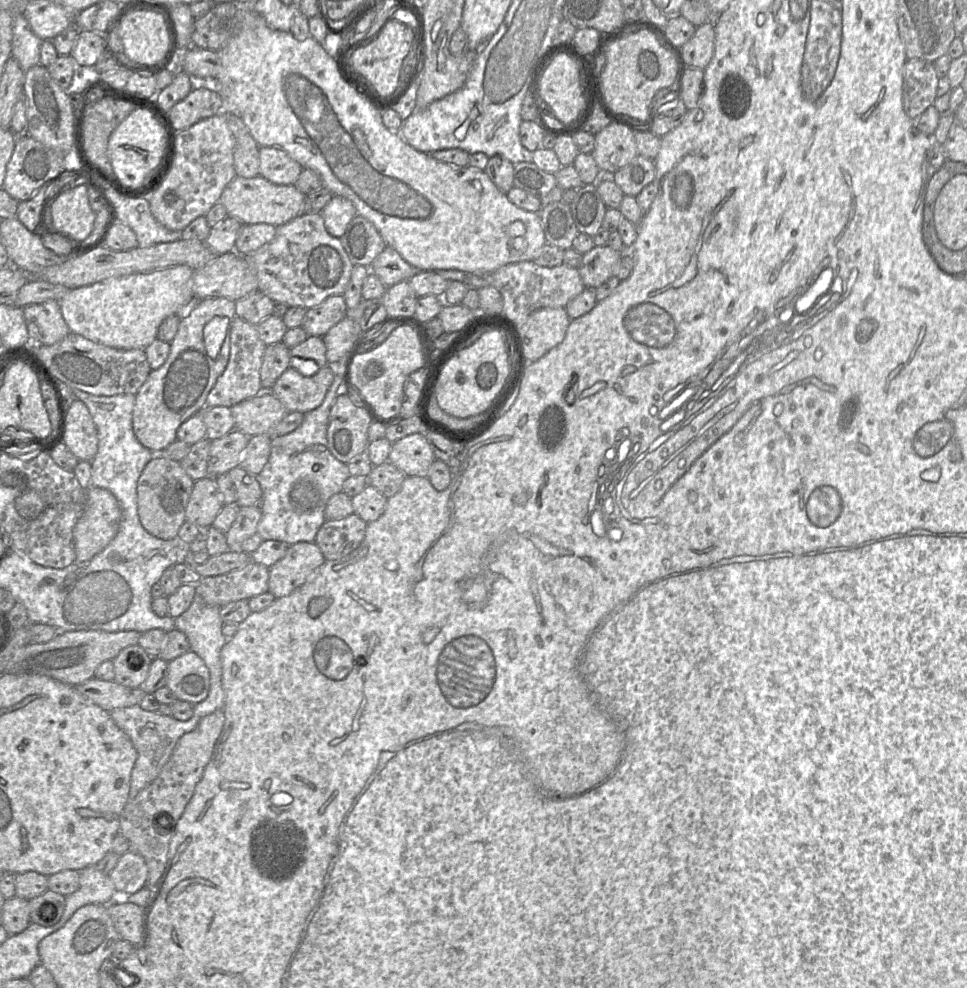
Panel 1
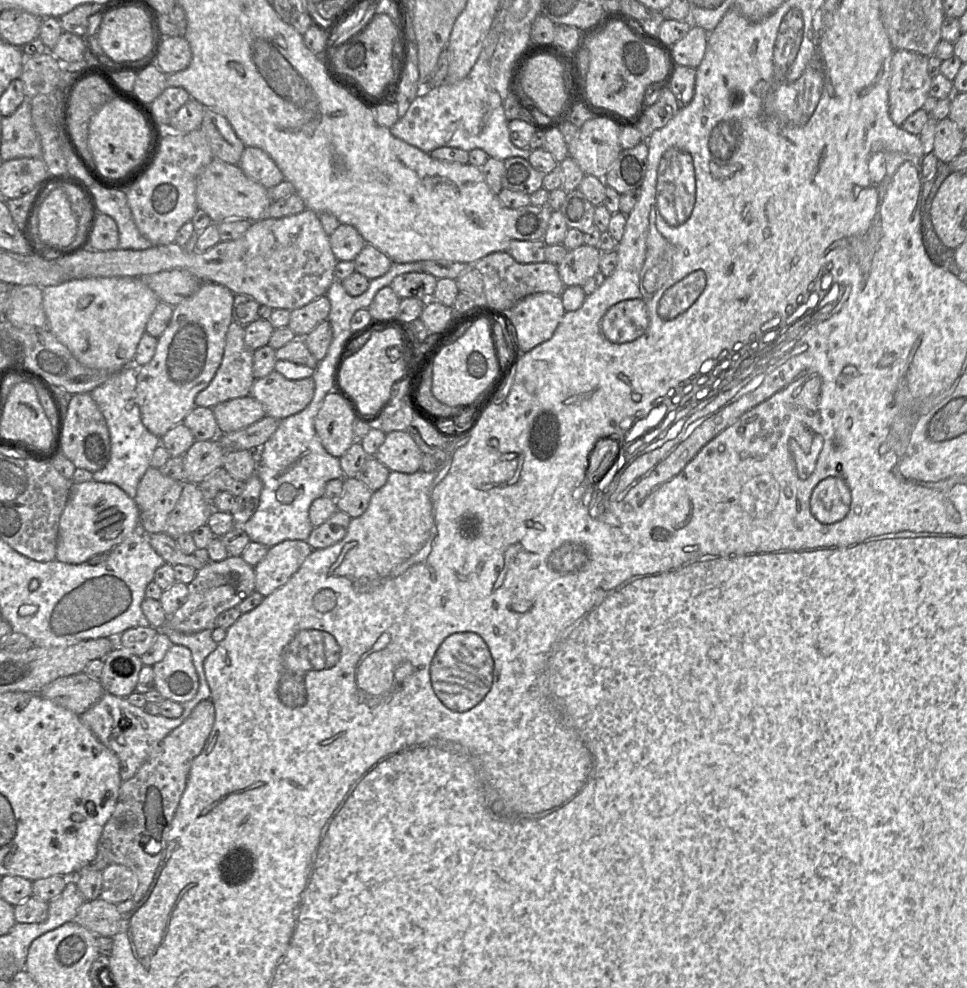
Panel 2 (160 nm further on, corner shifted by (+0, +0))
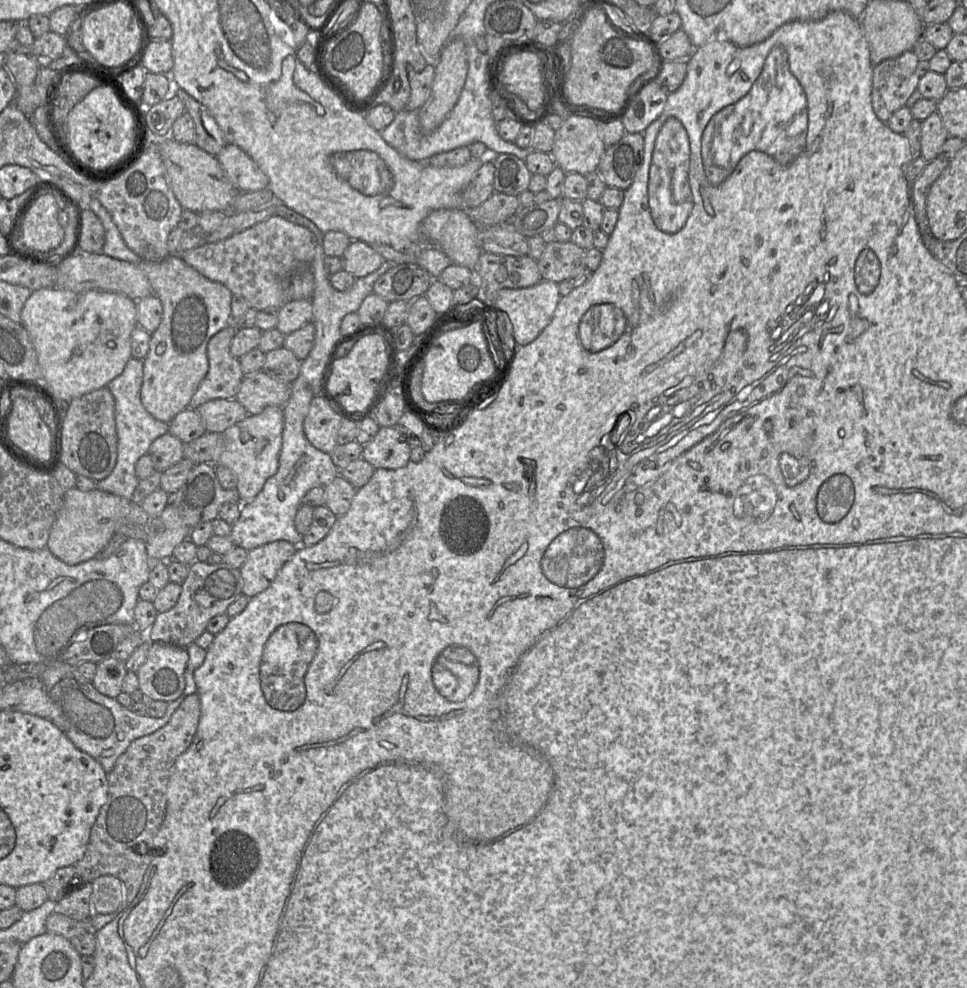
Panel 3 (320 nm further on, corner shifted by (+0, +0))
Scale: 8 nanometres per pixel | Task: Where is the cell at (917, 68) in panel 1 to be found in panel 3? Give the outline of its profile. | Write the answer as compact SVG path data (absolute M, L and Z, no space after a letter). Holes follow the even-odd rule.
M909 50L874 65L871 100L874 113L880 121L886 123L917 90L920 79L916 74L918 62L916 54Z

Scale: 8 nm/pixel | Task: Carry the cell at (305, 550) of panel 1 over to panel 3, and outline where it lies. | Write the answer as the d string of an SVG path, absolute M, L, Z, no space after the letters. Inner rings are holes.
M277 540L248 551L244 564L239 568L242 577L242 594L251 598L267 589L297 548L286 540Z

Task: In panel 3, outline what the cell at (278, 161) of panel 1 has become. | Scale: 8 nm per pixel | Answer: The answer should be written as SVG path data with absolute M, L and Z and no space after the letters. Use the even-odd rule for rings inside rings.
M226 144L216 158L238 192L253 192L269 187L267 175L237 145Z

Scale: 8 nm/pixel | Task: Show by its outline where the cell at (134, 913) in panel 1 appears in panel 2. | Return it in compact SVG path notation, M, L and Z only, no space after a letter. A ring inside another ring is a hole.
M101 898L85 901L79 908L74 922L99 936L112 937L121 929L122 915L115 904Z

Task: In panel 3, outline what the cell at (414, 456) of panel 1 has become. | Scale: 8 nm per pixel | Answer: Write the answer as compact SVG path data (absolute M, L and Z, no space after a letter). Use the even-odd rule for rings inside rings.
M381 426L376 436L363 445L362 458L375 469L398 469L410 462L411 449L396 426Z

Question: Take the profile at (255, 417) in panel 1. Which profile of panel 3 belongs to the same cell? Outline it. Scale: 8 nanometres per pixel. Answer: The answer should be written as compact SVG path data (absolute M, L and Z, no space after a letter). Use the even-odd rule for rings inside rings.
M213 399L194 409L200 415L207 432L223 433L248 416L245 407L232 399Z

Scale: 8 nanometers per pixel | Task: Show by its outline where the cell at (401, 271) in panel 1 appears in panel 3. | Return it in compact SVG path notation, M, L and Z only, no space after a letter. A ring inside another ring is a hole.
M351 241L340 258L343 270L356 278L376 271L385 261L371 245L362 241Z

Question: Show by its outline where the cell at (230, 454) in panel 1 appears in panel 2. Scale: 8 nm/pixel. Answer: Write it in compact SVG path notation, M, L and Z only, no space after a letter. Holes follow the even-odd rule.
M218 439L195 441L184 457L185 480L198 484L205 477L223 467L226 451Z

